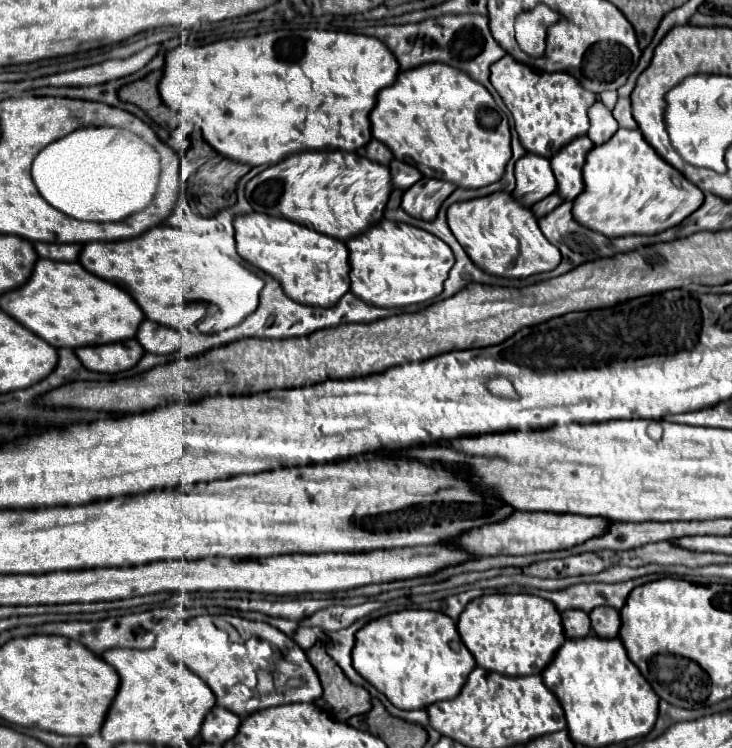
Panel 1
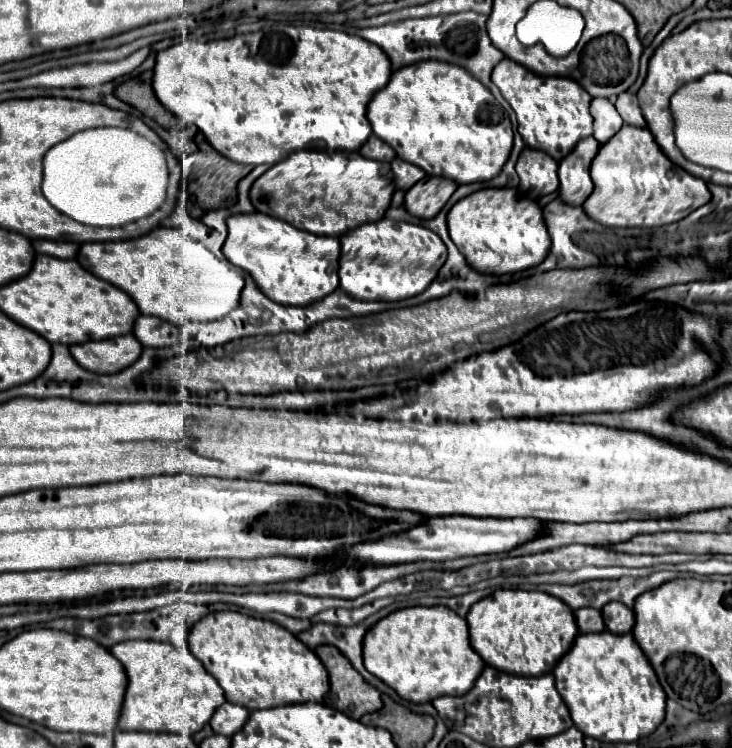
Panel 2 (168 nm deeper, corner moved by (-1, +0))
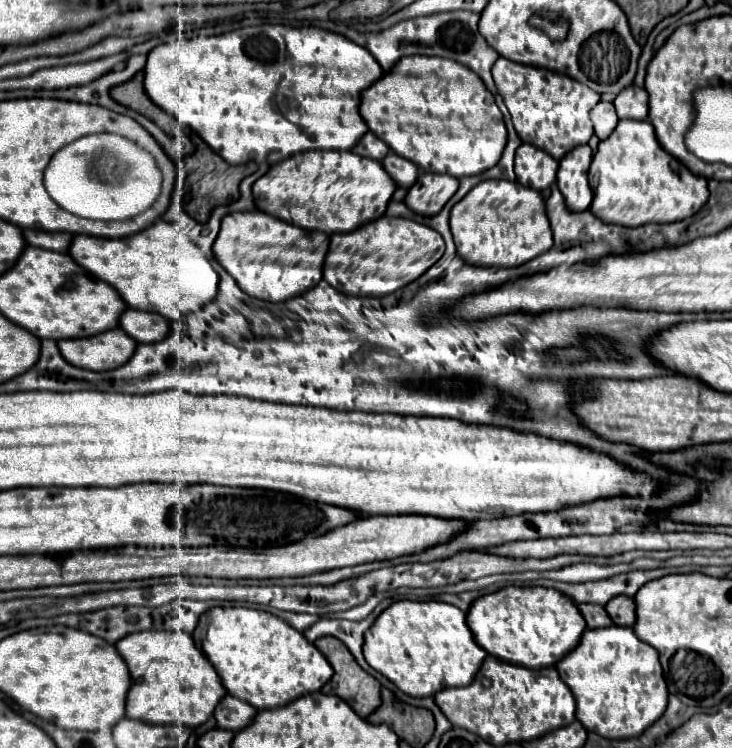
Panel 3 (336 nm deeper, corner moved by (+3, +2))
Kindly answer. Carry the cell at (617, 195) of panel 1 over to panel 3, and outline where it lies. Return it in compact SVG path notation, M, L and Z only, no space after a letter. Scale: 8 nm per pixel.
M619 121L611 137L599 143L589 169L593 189L591 211L605 223L639 227L645 223L675 223L695 215L709 199L707 179L695 177L655 139L649 121Z

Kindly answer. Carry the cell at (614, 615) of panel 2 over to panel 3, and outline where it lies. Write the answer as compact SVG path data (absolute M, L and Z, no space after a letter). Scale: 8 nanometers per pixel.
M615 597L605 605L611 621L621 627L633 627L635 623L635 601L629 597Z

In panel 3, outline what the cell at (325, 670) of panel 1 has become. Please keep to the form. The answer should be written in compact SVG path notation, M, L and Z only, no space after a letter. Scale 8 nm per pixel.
M321 637L315 641L315 647L329 659L335 675L333 675L333 693L341 697L359 717L367 717L381 705L379 683L369 673L365 673L355 661L353 655L341 645L341 641L333 637Z

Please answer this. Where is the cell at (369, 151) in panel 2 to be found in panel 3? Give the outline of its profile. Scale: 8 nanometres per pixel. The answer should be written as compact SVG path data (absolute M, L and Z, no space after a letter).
M369 131L369 133L365 133L365 137L361 137L357 147L353 147L353 153L375 159L375 161L383 161L385 155L389 153L389 147Z

